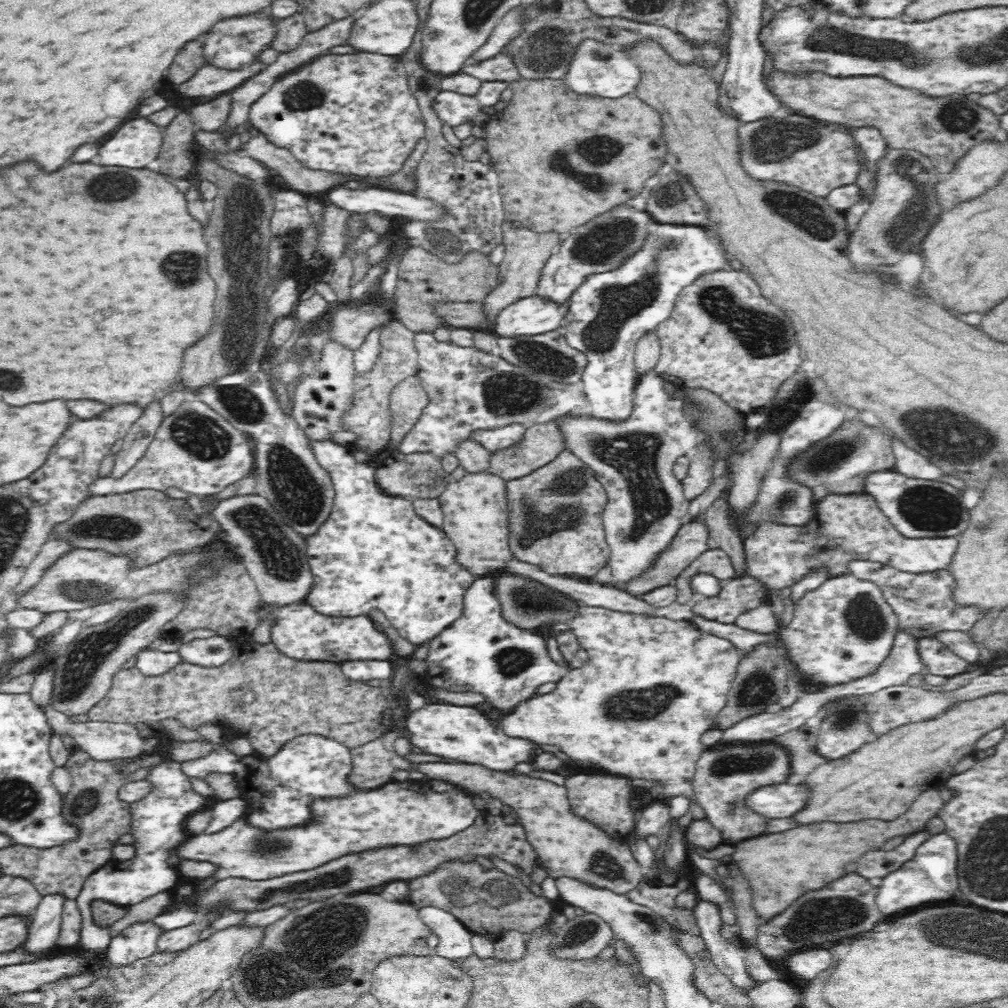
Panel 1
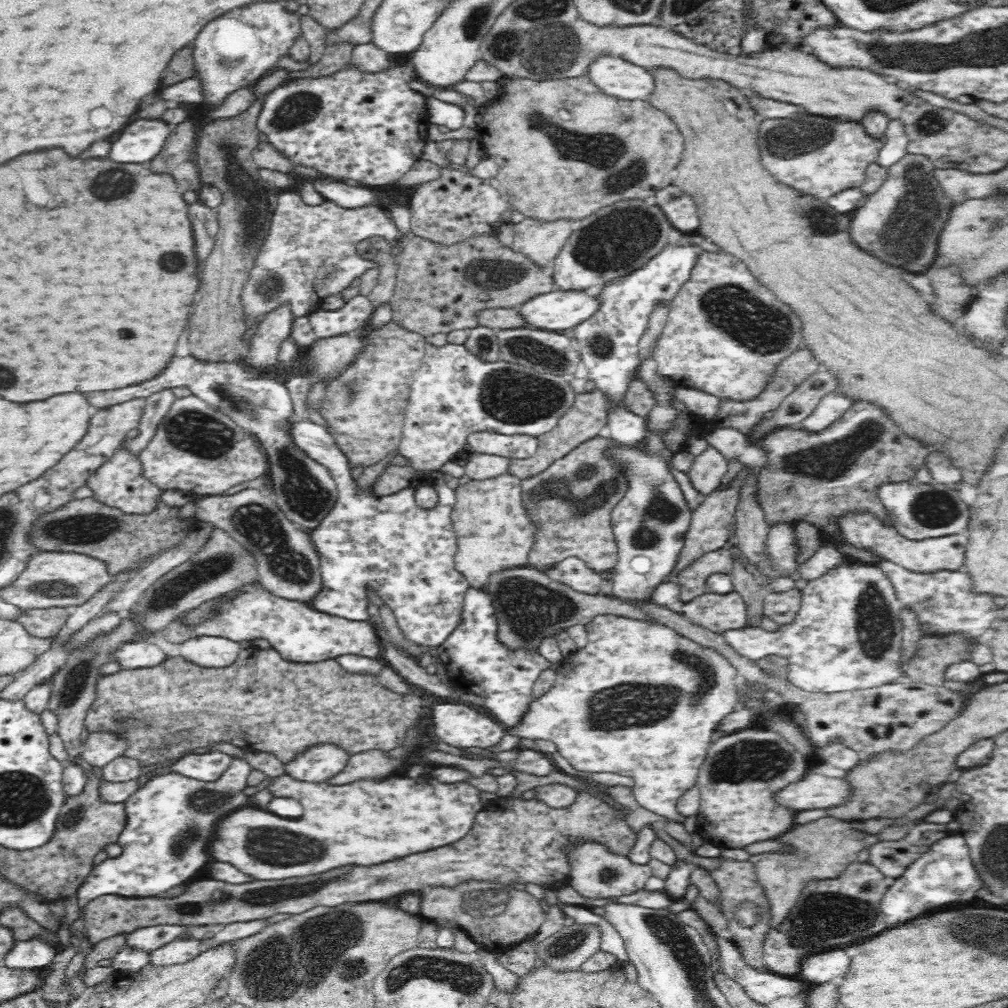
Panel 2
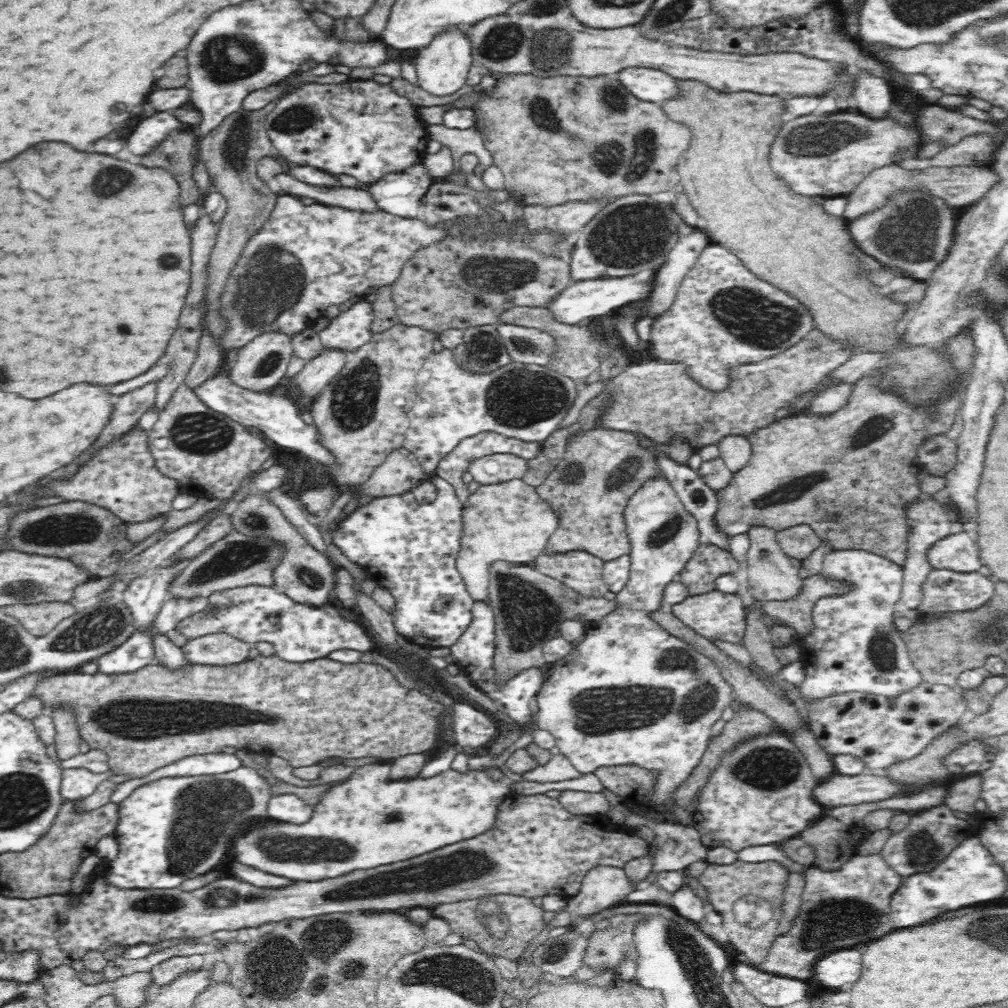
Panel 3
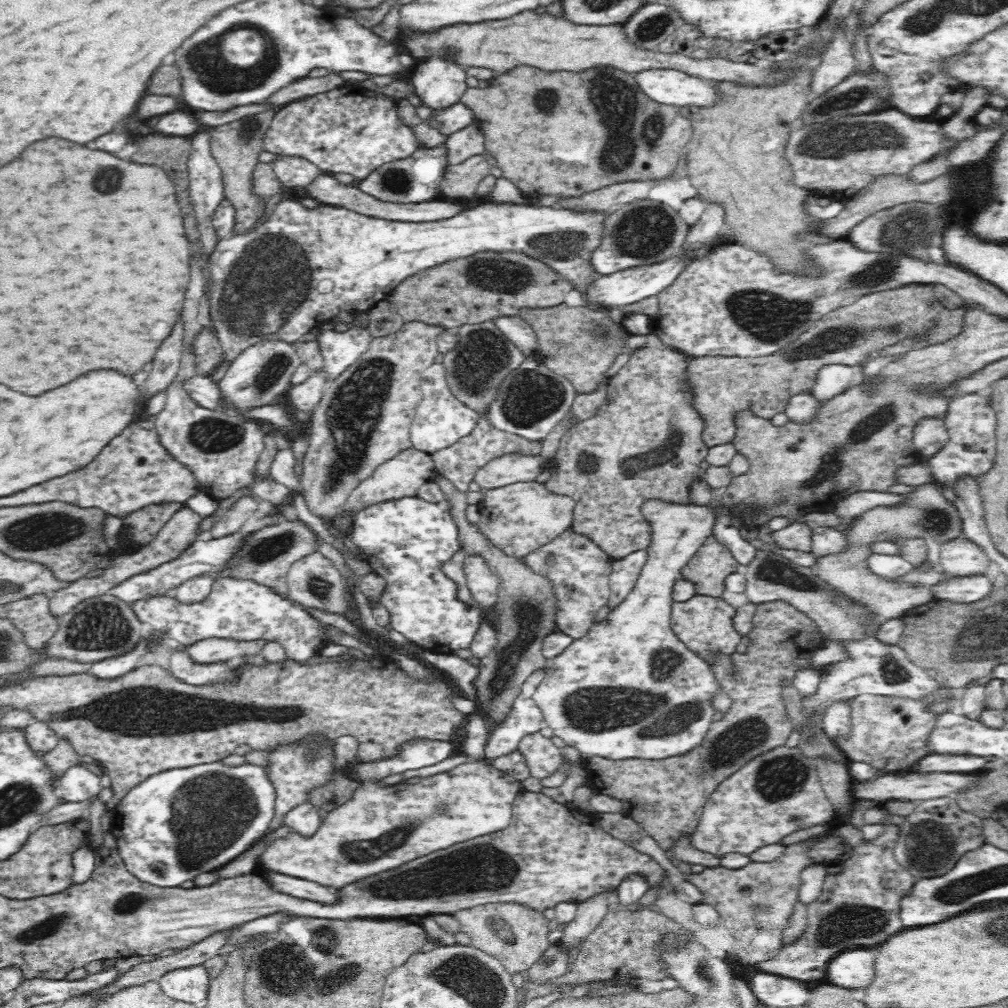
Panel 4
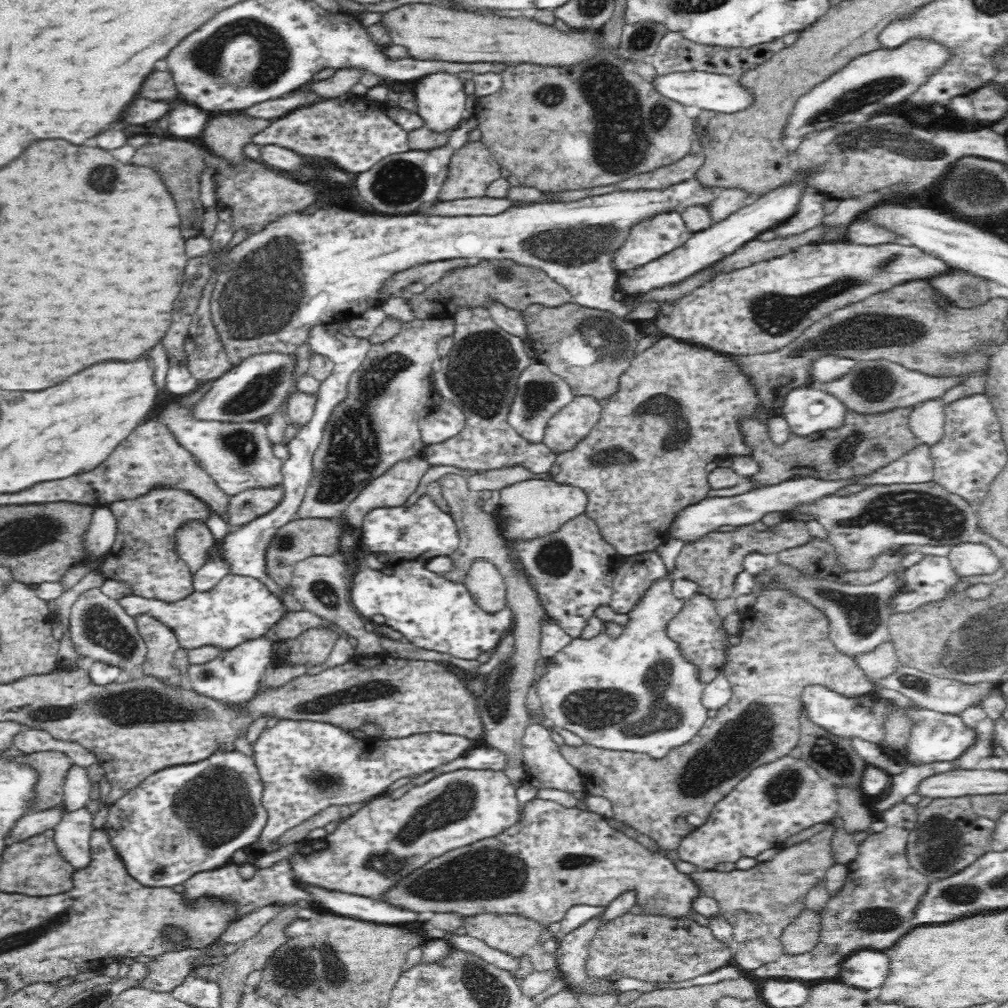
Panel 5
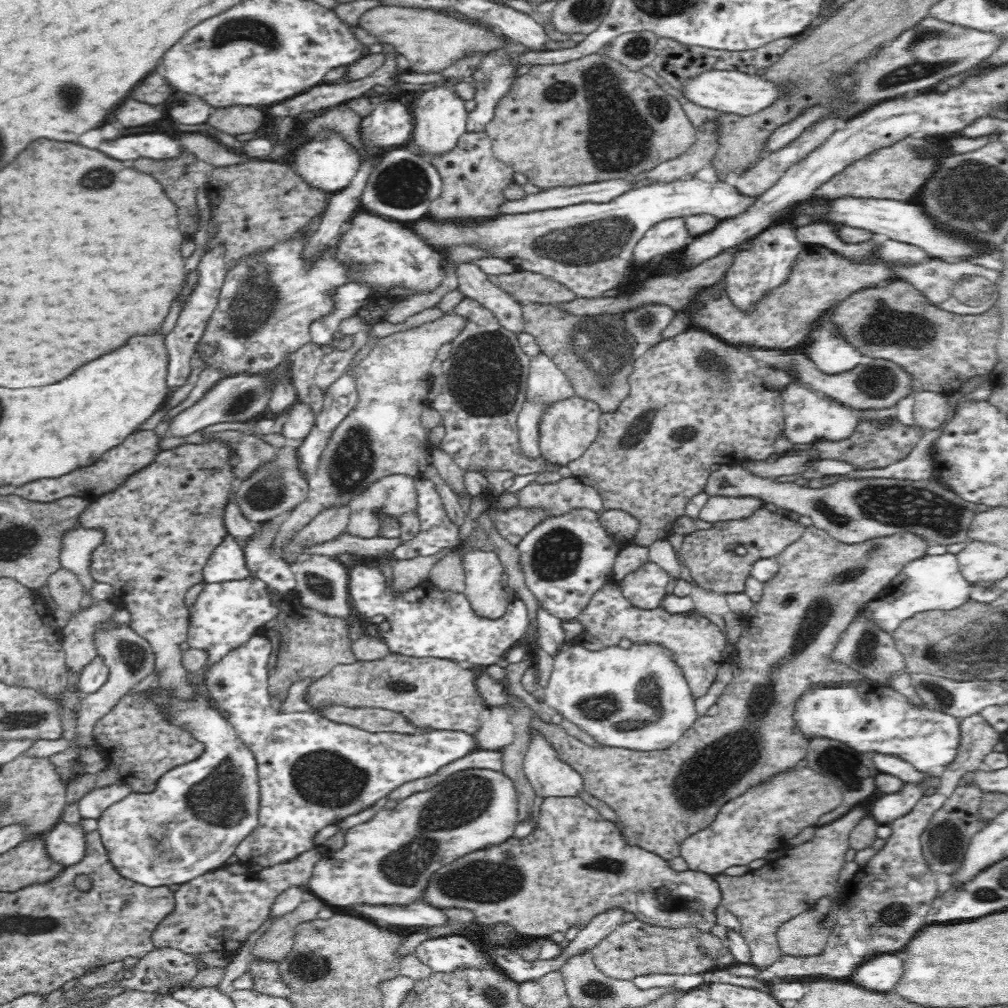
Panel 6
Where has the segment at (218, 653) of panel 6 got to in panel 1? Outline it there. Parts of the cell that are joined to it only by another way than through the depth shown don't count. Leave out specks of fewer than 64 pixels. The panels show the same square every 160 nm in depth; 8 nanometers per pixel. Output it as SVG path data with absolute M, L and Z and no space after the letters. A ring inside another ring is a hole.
M306 602L280 607L260 607L258 616L276 615L276 624L271 630L271 641L280 652L289 657L324 662L344 662L344 660L386 660L393 661L394 648L386 634L378 632L374 621L368 616L328 616L316 611Z

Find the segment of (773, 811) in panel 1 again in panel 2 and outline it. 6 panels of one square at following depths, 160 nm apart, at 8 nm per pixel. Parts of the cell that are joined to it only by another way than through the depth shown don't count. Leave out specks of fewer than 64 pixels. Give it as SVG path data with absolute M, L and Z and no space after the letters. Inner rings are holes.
M808 773L802 780L779 788L772 794L772 800L774 804L788 808L792 812L816 810L842 803L840 796L844 796L844 790L849 788L847 782L843 782L841 778Z

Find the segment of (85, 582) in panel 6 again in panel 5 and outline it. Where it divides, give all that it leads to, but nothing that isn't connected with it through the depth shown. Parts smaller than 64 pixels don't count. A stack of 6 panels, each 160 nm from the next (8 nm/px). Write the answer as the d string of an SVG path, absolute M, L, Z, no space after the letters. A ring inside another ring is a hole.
M108 506L96 507L85 537L90 563L112 549L117 536L118 521L114 513ZM98 587L84 591L71 606L68 634L74 650L87 663L98 661L116 665L124 667L124 670L130 673L142 664L147 653L136 617L130 616L117 600L104 594Z

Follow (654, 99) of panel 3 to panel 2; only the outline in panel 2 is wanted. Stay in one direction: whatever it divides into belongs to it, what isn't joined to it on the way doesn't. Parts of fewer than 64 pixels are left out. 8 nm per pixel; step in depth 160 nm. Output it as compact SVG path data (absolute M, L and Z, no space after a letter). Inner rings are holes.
M598 53L581 76L616 99L648 99L653 89L653 78L648 69L610 53Z

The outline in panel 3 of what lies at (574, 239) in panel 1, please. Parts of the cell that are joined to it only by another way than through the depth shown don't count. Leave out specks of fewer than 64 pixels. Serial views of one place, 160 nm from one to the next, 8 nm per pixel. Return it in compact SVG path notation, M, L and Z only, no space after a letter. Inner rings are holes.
M645 194L626 195L610 201L578 232L578 239L567 256L568 278L579 281L622 278L659 268L681 236L678 220L670 204L660 204Z

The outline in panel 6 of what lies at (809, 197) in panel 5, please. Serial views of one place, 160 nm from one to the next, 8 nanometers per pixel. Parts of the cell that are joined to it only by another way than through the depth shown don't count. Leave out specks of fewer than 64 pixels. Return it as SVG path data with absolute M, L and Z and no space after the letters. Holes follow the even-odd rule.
M778 224L735 250L736 260L725 274L726 292L740 309L747 309L756 299L787 277L793 260L803 246L796 236L796 230L796 224Z

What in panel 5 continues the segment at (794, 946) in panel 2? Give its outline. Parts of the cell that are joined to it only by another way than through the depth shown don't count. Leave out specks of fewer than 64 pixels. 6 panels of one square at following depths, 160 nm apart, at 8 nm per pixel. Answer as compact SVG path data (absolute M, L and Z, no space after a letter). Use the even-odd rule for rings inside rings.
M900 802L891 804L882 812L886 828L882 832L866 836L866 840L857 845L857 857L847 863L848 877L844 886L817 912L818 916L822 917L817 947L808 954L792 955L784 952L776 960L760 965L753 970L758 982L764 978L834 978L839 973L840 960L848 956L848 952L864 948L890 948L900 936L904 936L912 928L910 920L914 906L920 902L920 897L925 894L930 884L928 878L905 862L907 836L914 828L918 808L919 806L912 807Z

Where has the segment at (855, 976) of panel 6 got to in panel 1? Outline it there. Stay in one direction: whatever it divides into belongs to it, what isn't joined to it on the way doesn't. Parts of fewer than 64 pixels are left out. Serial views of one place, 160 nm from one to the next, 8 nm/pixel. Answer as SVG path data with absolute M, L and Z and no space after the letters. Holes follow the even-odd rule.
M822 948L792 952L786 958L782 958L781 962L782 964L786 964L786 968L792 974L810 980L818 972L824 970L826 966L830 966L830 952L822 950Z

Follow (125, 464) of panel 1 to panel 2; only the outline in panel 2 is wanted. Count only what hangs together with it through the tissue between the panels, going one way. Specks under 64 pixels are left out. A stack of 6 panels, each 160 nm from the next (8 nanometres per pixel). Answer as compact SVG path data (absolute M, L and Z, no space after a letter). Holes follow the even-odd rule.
M172 389L164 390L146 399L144 414L140 418L136 438L126 439L123 443L123 448L128 450L132 456L138 456L154 438L158 426L170 411L178 394L178 391Z

